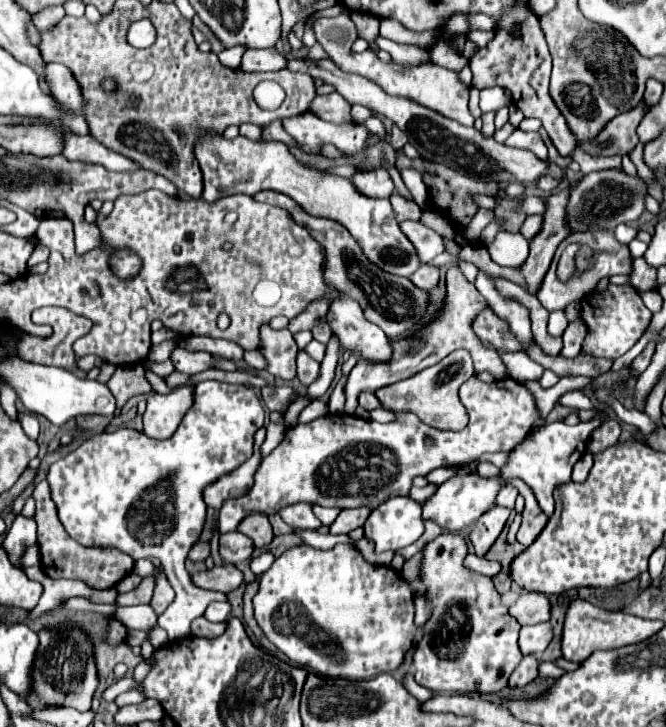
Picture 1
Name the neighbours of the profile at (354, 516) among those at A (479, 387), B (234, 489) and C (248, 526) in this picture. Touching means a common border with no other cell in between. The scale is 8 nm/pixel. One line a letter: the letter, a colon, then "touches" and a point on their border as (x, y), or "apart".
A: touches (356, 508)
B: apart
C: apart

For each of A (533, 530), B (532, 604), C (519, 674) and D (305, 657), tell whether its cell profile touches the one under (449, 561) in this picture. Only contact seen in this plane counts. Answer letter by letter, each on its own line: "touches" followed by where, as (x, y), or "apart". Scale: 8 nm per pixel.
A: apart
B: touches (513, 615)
C: touches (512, 671)
D: touches (416, 639)

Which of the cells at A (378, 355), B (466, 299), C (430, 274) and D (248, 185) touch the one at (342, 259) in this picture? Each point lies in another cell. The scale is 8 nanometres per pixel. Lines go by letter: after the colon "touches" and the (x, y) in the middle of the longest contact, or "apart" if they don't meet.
A: touches (367, 318)
B: touches (409, 332)
C: touches (418, 285)
D: touches (339, 223)

